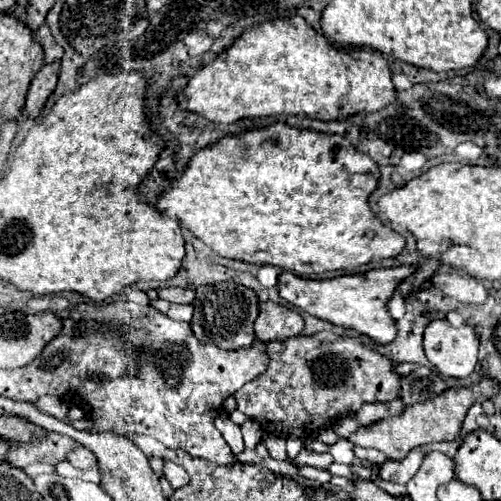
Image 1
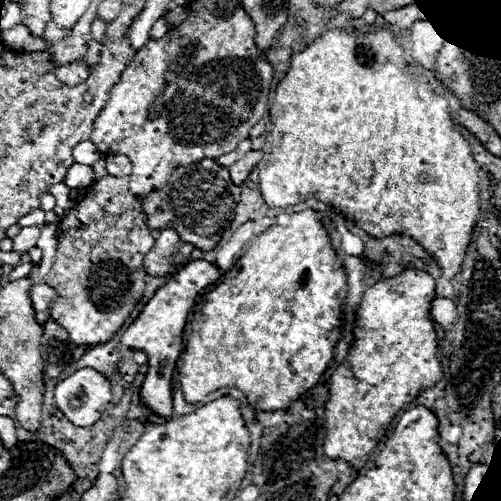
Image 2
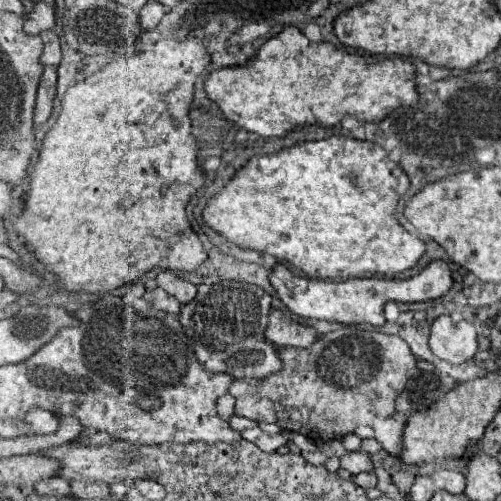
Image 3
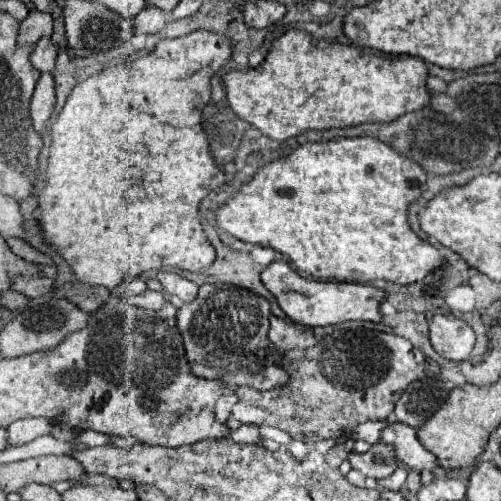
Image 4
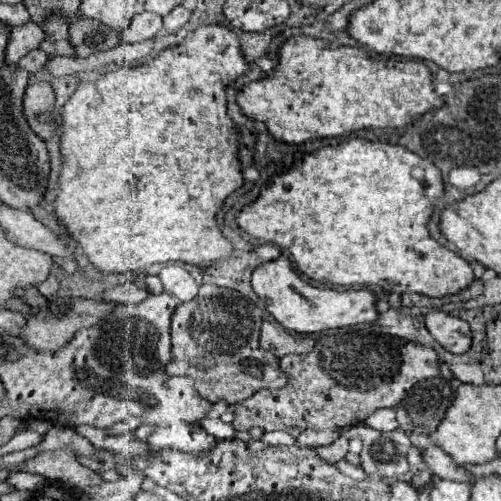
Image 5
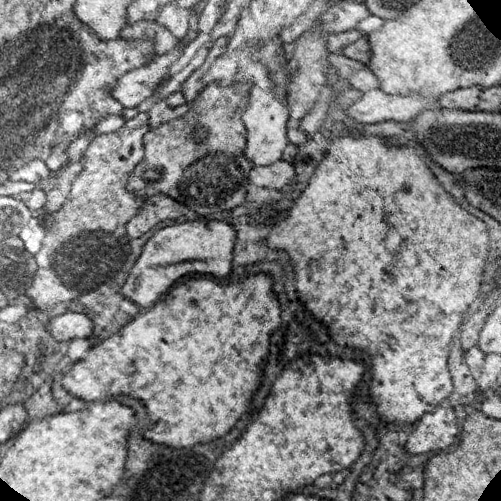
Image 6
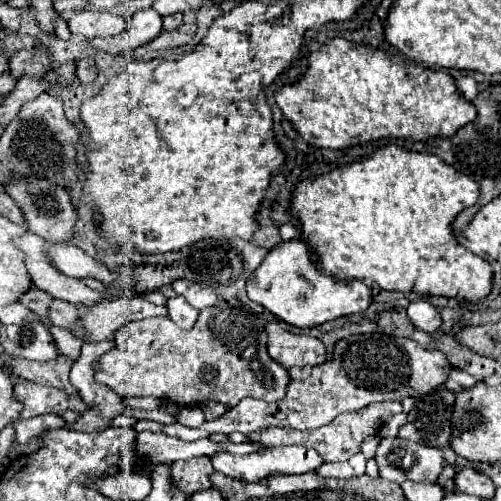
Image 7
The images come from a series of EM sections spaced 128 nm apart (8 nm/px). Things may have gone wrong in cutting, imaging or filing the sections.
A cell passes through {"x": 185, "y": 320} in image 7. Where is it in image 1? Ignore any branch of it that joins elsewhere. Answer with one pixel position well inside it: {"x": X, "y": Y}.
{"x": 133, "y": 369}

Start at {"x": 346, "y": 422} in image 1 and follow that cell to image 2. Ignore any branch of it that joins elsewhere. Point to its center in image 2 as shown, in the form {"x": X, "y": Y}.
{"x": 46, "y": 242}

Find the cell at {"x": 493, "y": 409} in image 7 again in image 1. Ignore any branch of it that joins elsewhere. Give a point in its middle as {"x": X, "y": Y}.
{"x": 440, "y": 419}

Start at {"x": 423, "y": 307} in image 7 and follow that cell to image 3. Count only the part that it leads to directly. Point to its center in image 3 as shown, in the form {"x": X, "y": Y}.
{"x": 456, "y": 342}

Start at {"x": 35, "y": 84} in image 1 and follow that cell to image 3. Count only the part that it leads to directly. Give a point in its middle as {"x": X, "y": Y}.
{"x": 46, "y": 93}

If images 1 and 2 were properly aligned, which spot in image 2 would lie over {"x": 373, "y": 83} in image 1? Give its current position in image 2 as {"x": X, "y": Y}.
{"x": 358, "y": 429}

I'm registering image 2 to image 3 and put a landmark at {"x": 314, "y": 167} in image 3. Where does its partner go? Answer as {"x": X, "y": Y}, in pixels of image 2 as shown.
{"x": 300, "y": 343}

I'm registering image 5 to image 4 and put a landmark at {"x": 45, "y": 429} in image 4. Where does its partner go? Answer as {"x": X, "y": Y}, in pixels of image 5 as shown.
{"x": 40, "y": 425}

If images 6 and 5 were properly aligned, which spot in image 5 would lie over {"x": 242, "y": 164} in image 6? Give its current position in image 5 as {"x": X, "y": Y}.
{"x": 194, "y": 314}

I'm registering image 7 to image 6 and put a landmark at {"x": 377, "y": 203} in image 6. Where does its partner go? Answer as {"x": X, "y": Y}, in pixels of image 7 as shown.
{"x": 133, "y": 199}

